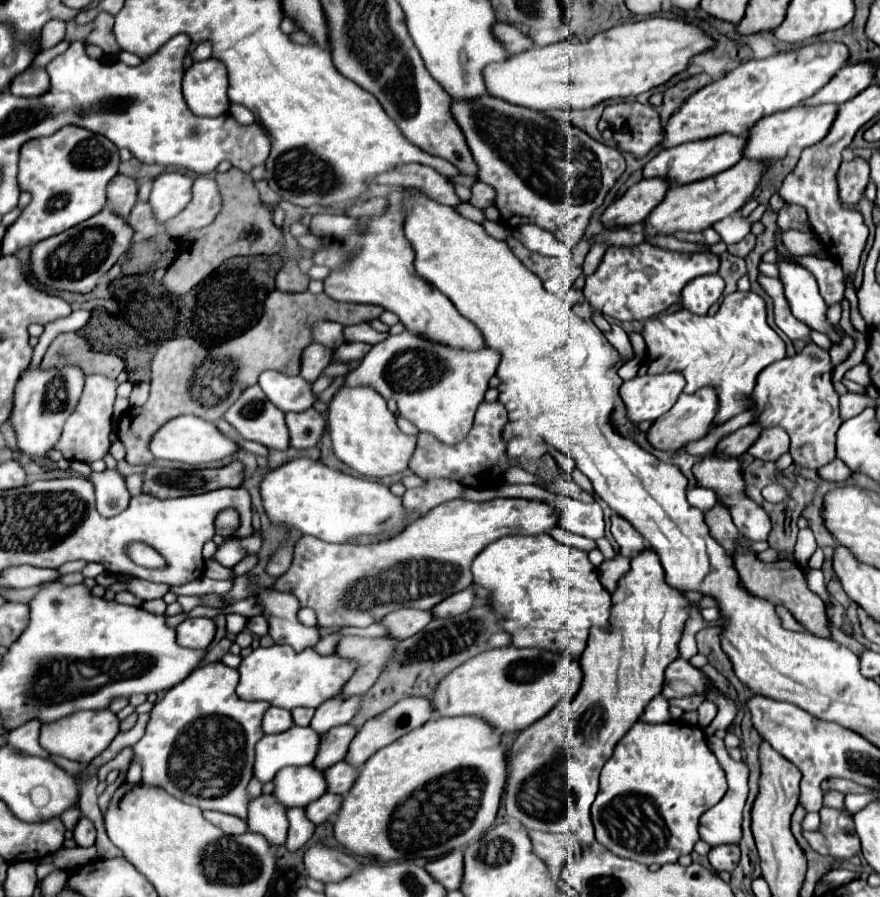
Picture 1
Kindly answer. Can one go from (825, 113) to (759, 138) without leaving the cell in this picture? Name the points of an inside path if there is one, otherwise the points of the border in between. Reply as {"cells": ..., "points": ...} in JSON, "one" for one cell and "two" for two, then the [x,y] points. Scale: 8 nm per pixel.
{"cells":"one","points":[[762,141]]}

